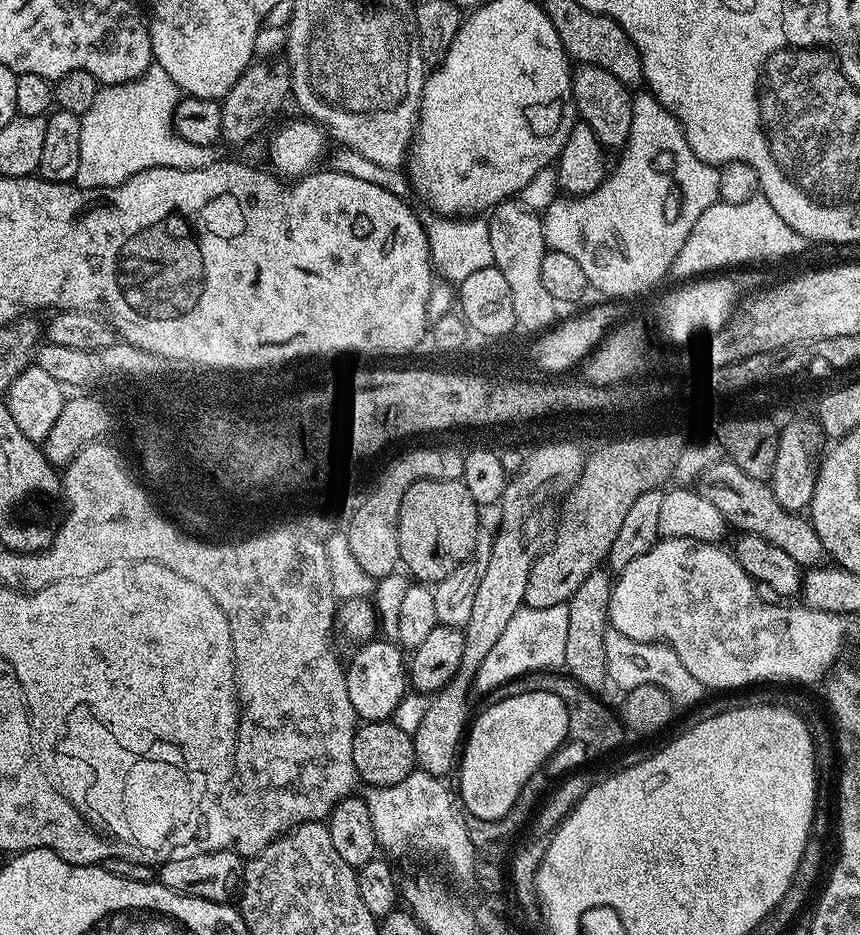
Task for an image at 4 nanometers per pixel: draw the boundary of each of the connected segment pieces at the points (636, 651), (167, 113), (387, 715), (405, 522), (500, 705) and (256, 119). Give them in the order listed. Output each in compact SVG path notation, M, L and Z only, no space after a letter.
M609 627L605 634L605 648L608 679L621 690L653 683L668 692L676 706L696 704L706 695L704 684L698 682L698 678L694 678L694 674L690 674L686 666L682 666L682 658L678 658L678 654L674 654L674 650L667 644L634 642L634 638L626 638L626 634L622 634L617 628Z
M152 63L141 76L127 80L124 84L109 84L101 87L94 102L80 116L82 126L82 158L78 162L75 183L82 188L116 188L122 182L134 178L142 170L151 168L177 168L178 170L198 170L210 166L218 158L215 147L203 148L186 142L172 127L172 115L180 103L182 93L174 78L162 70L162 66Z
M373 638L357 648L360 649L353 654L352 661L347 661L344 674L350 702L354 702L354 710L361 721L391 721L410 688L405 653L399 643L388 638Z
M423 480L410 486L410 490L406 490L406 498L402 498L402 510L398 510L398 550L407 575L420 582L446 578L446 574L456 569L468 557L470 550L474 550L476 535L482 527L480 512L463 480Z
M531 692L530 694L518 694L514 698L500 698L497 699L497 704L492 704L480 717L471 721L470 727L466 733L466 739L462 745L460 759L458 761L458 773L460 772L460 788L458 787L458 799L465 811L465 813L473 815L474 818L484 820L500 820L506 816L507 812L514 806L515 799L518 794L527 786L528 780L533 779L537 774L536 771L540 767L547 765L550 759L555 755L561 747L563 747L568 737L568 718L567 708L562 702L562 698L558 698L558 694L550 694L549 692Z
M253 62L240 75L238 82L220 104L220 135L223 143L244 144L252 140L264 128L264 123L289 99L292 90L292 79L288 77L287 63L272 64L276 62Z

